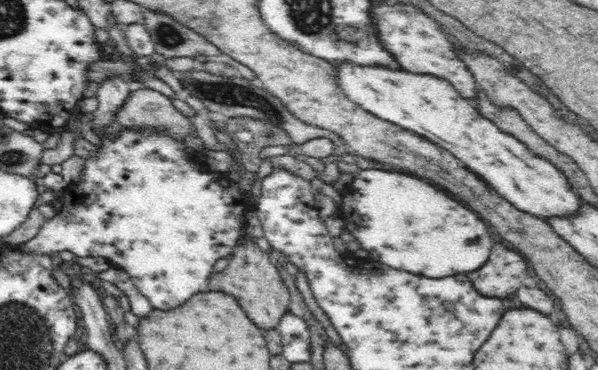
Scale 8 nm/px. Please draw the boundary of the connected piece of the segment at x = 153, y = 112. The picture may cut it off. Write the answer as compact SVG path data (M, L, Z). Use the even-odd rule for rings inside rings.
M152 89L132 91L128 103L124 103L118 111L118 125L128 129L140 127L146 131L154 131L154 127L158 127L170 133L174 139L186 135L188 117L182 117L182 113L174 109L168 99L170 97L164 97Z

